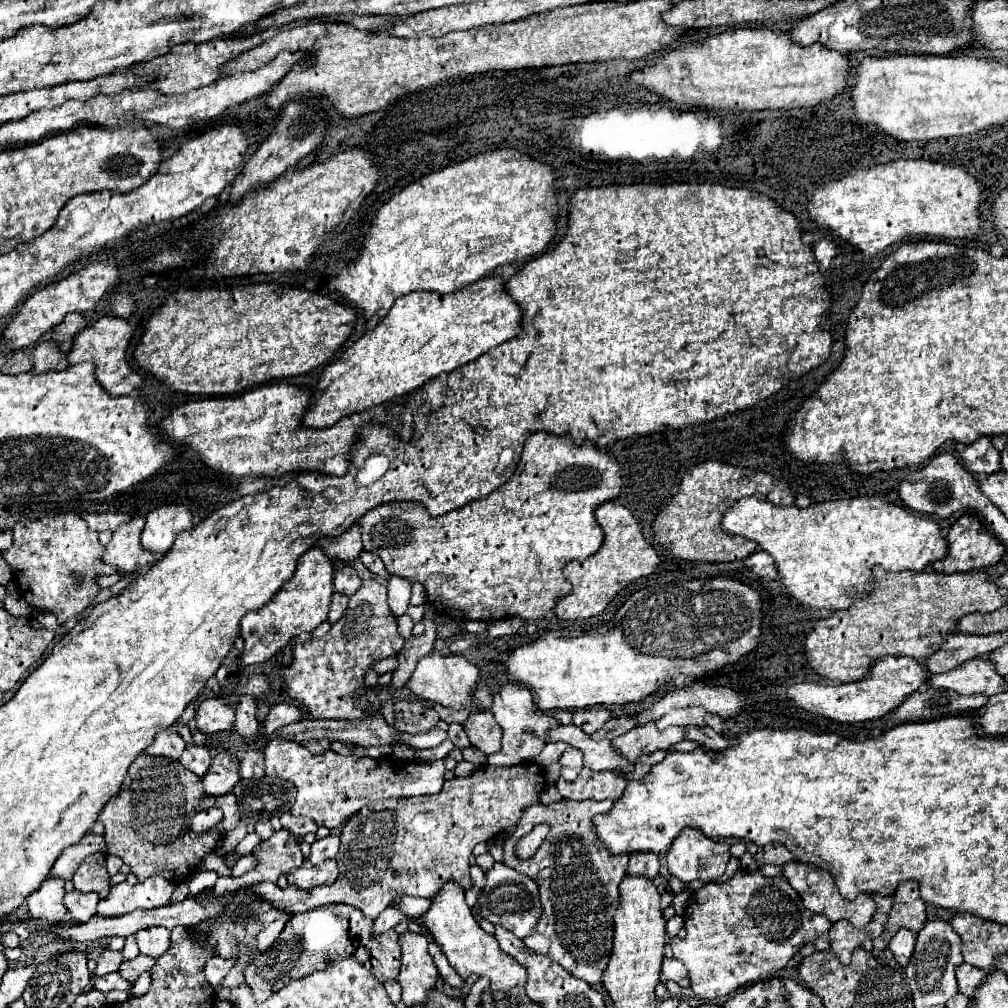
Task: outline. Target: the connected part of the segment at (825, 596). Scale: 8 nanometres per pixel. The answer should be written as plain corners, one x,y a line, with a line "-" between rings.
743,497
739,501
733,503
733,507
727,509
725,517
723,517
723,529
727,533
733,533
733,535
741,535
745,539
751,539
759,545
759,549
767,551
775,561
777,561
777,569
779,569
779,577
781,577
781,583
789,589
789,593
793,593
793,597
803,603
805,607
815,607
815,609
831,609
831,611
837,611
837,609
849,609
855,601
855,597
865,597
873,591
873,573
871,569
875,565
881,565
883,569
887,571
903,571
903,569
911,569
911,571
923,571
929,567
929,563
935,563
935,561
941,561
945,559
947,555
947,539
943,537
941,533
941,527
931,521
929,517
921,517
919,513
903,507
903,505
897,505
897,503
889,503
889,501
883,501
883,499
877,499
877,497
861,497
861,499
839,499
839,501
823,501
823,503
815,503
811,507
783,507
783,505
775,505
771,501
759,501
757,497

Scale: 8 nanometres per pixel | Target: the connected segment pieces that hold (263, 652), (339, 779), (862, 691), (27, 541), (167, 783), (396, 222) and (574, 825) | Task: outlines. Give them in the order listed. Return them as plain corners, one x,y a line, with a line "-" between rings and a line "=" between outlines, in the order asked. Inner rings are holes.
313,547
299,559
295,575
283,583
279,593
259,611
247,613
243,617
241,637
245,639
245,649
241,653
239,667
243,669
243,667
271,659
293,637
305,631
313,631
317,625
327,621
331,595
333,595
333,563
321,547
=
273,739
265,747
265,773
273,779
287,779
297,785
297,801
291,807
295,817
311,817
317,825
329,829
339,827
345,819
361,811
373,801
391,797
419,797
433,795
443,787
445,763
417,763
417,761
385,761
385,759
355,759
335,751
311,755
303,745
283,739
=
883,657
879,659
869,677
857,681
857,683
847,683
847,685
827,685
827,683
797,683
791,685
787,691
787,697
793,699
799,707
805,711
811,711
815,715
839,721
839,723
859,723
859,721
873,721
889,715
895,711
907,695
915,691
925,691
927,689
927,667
923,661
915,661
909,657
=
59,513
59,515
45,515
37,521
19,521
13,527
13,545
7,551
1,551
3,559
11,565
11,571
17,579
19,593
33,609
47,609
55,613
59,623
79,615
87,609
99,593
97,579
111,573
111,565
103,563
105,547
99,543
97,533
87,527
87,523
77,513
=
141,753
129,767
121,793
105,805
99,821
105,825
107,849
131,867
139,881
161,875
173,885
185,883
197,865
217,849
223,835
219,831
193,837
191,817
203,799
203,783
193,771
185,771
179,759
151,757
=
501,147
501,149
495,149
495,151
487,151
487,153
481,153
481,155
475,155
463,163
455,163
455,165
449,165
441,171
435,171
431,175
425,175
421,177
419,181
407,185
401,193
393,195
393,199
389,199
375,215
373,223
371,223
371,231
365,235
365,241
363,241
363,251
359,255
359,259
345,267
343,271
339,271
339,275
335,279
329,281
329,289
337,291
345,301
349,301
355,309
363,311
365,319
371,321
373,317
377,319
383,319
389,309
393,307
395,299
407,295
407,293
413,293
413,291
437,291
437,293
453,293
465,285
471,285
473,281
481,279
483,275
489,275
495,267
499,265
505,265
505,263
513,263
513,261
521,261
521,259
529,259
537,253
543,253
547,249
547,245
553,241
555,233
557,233
557,217
559,217
559,203
557,203
557,171
547,165
547,163
541,163
529,155
523,155
521,151
517,149
511,149
511,147
=
561,799
551,805
533,803
523,809
515,831
503,843
503,863
511,869
531,877
541,893
541,917
537,927
523,943
555,963
563,965
567,973
595,985
601,981
613,945
613,913
619,907
619,881
627,873
629,857
625,853
613,855
599,841
593,817
609,813
613,801
571,801
-
547,823
551,829
539,851
529,861
515,857
515,843
527,835
535,825

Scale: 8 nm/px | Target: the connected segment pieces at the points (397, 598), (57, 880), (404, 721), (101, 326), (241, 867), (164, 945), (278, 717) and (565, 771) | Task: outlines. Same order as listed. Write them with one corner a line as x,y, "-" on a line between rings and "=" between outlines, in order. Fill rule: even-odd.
389,577
389,607
391,611
399,617
407,611
409,607
409,599
411,599
411,581
407,579
399,579
399,577
=
49,877
49,881
45,881
45,885
41,885
41,889
37,893
33,893
33,897
29,897
27,907
33,919
39,921
63,921
67,909
63,905
63,879
61,877
=
409,701
401,703
401,707
395,709
395,729
403,733
427,733
433,727
437,727
439,715
427,701
=
105,315
97,323
85,327
77,335
67,359
71,365
79,363
79,361
93,361
97,365
97,369
95,369
97,381
107,389
107,393
111,393
113,397
129,395
131,391
139,389
145,383
143,373
131,363
131,355
129,355
129,345
131,345
131,339
135,337
135,333
137,333
137,327
133,323
123,321
121,317
=
250,854
244,855
237,861
237,864
231,868
231,872
234,877
240,877
249,870
255,868
257,860
=
147,927
137,931
137,943
143,955
149,957
161,957
161,953
165,953
165,949
169,949
169,929
161,929
161,927
=
279,703
275,709
271,709
269,717
265,719
265,723
261,723
261,727
265,729
267,735
271,735
273,731
281,729
283,725
289,725
289,723
295,723
295,721
303,721
303,719
305,719
305,711
301,707
=
567,747
565,753
561,755
559,763
561,763
561,777
565,777
567,781
577,779
577,775
585,767
583,765
583,753
579,749
575,749
575,747

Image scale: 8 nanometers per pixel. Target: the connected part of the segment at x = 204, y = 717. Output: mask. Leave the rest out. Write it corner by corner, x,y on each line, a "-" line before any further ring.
205,699
197,709
197,729
205,735
235,727
235,707
225,699

